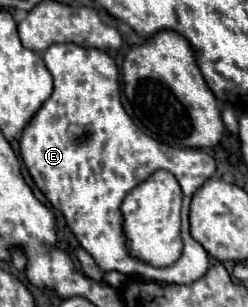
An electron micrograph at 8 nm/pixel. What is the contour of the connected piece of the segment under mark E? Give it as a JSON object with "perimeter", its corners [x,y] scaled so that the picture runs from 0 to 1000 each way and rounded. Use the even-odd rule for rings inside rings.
{"perimeter":[[[298,137],[210,143],[169,169],[169,195],[218,254],[218,300],[121,384],[81,443],[81,515],[161,625],[258,697],[266,730],[411,886],[468,879],[508,899],[677,925],[774,925],[815,906],[847,847],[815,795],[766,762],[758,691],[774,638],[871,554],[863,515],[790,482],[694,482],[556,423],[484,332],[476,221],[419,163],[339,156]],[[637,554],[694,560],[742,625],[734,834],[661,873],[621,873],[516,821],[484,684],[508,632]]]}

